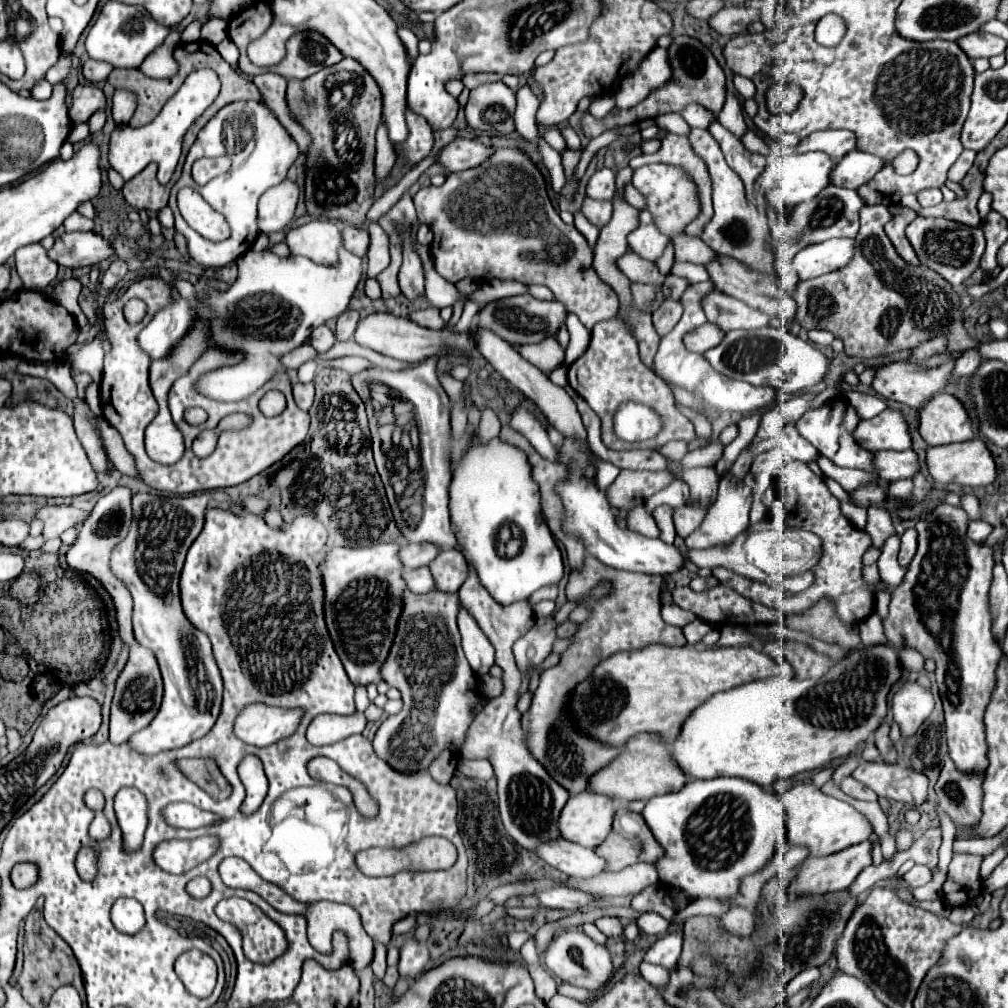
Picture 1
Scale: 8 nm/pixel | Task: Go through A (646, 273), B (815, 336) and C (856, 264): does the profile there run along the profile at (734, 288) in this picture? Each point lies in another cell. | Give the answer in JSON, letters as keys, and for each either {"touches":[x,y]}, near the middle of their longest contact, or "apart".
{"A":"apart","B":"apart","C":{"touches":[795,304]}}

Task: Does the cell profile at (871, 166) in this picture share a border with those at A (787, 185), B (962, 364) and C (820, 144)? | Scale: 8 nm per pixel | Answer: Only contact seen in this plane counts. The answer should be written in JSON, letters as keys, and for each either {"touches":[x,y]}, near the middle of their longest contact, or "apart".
{"A":{"touches":[832,172]},"B":"apart","C":{"touches":[845,155]}}

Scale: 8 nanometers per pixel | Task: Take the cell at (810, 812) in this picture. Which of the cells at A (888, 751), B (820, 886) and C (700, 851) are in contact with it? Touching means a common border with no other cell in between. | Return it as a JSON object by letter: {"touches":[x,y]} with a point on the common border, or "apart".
{"A":"apart","B":{"touches":[839,851]},"C":{"touches":[785,814]}}

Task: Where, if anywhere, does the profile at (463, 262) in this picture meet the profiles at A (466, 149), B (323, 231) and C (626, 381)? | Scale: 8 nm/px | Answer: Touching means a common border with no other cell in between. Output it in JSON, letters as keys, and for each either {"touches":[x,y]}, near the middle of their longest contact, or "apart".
{"A":{"touches":[475,166]},"B":"apart","C":{"touches":[604,320]}}

